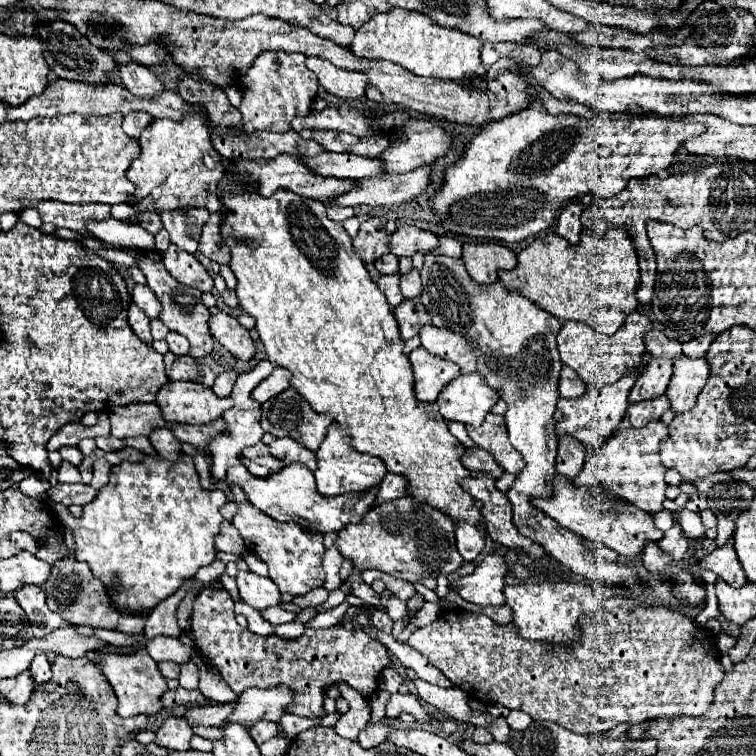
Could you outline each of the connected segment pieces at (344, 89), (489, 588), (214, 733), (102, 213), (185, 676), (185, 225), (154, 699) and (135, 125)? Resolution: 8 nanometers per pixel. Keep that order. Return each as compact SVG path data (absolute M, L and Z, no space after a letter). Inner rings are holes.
M308 57L306 65L310 71L316 73L318 83L324 87L326 93L338 99L346 99L346 101L356 101L364 97L366 87L368 87L366 75L338 69L330 61L324 61L320 57Z
M486 555L484 561L474 569L472 575L462 575L450 585L458 591L458 595L480 607L500 607L504 605L504 577L506 577L506 561L502 555Z
M196 725L196 727L194 727L194 733L200 735L200 737L204 737L204 739L210 739L210 741L214 741L214 739L224 739L222 727L202 727L202 725Z
M42 201L38 205L40 217L44 223L54 223L56 227L68 227L80 231L82 235L90 235L84 225L88 221L102 221L110 215L110 205L68 205L58 201Z
M192 661L184 663L178 681L184 689L198 689L198 667Z
M188 209L184 211L164 211L160 213L160 219L164 221L164 229L170 233L170 241L188 251L196 253L198 241L202 235L202 227L208 221L208 211L206 209Z
M138 651L134 655L104 655L100 661L100 669L104 671L106 679L116 691L118 697L118 715L120 717L134 717L134 715L156 715L162 709L160 697L164 691L168 691L166 681L160 677L160 671L156 667L156 661L144 651Z
M130 113L124 117L124 123L122 123L122 129L128 137L132 139L138 139L140 137L140 131L144 131L144 125L152 123L152 117L148 113Z

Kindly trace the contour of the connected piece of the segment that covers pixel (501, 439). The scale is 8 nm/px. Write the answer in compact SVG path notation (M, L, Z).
M488 413L480 427L466 427L466 431L472 437L472 441L480 449L488 451L506 473L518 475L524 469L520 453L508 441L508 429L502 415Z

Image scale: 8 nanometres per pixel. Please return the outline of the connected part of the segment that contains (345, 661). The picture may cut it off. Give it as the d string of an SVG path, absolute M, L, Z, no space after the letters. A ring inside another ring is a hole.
M206 587L196 595L190 623L192 633L196 635L196 647L216 665L236 695L242 695L248 687L292 687L296 697L292 699L288 713L298 717L324 717L324 697L330 685L346 683L364 699L372 699L378 693L380 671L390 665L386 647L362 629L306 629L304 635L288 641L276 635L254 635L236 623L234 601L224 587Z

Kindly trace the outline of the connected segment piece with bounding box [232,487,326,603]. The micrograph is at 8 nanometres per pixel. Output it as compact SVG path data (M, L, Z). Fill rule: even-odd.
M232 487L234 501L238 505L238 511L232 519L234 527L240 531L246 547L258 555L270 569L270 579L278 585L282 593L282 603L290 603L294 597L308 593L310 589L322 587L326 573L322 571L322 555L324 555L324 543L320 533L308 533L294 523L280 523L270 519L268 515L260 515L256 507L248 503L240 487Z

